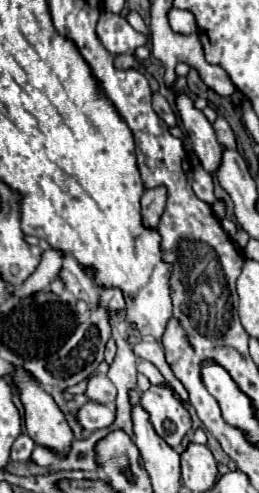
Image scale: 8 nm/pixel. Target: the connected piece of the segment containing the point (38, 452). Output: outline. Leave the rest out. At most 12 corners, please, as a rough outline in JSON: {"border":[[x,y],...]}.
{"border":[[36,446],[30,460],[38,466],[50,466],[56,454]]}

